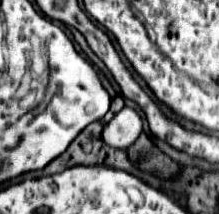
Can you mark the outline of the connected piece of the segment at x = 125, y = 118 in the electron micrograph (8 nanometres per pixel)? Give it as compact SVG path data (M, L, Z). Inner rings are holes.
M124 106L106 126L104 126L104 142L112 148L128 148L142 134L142 118L134 108Z

